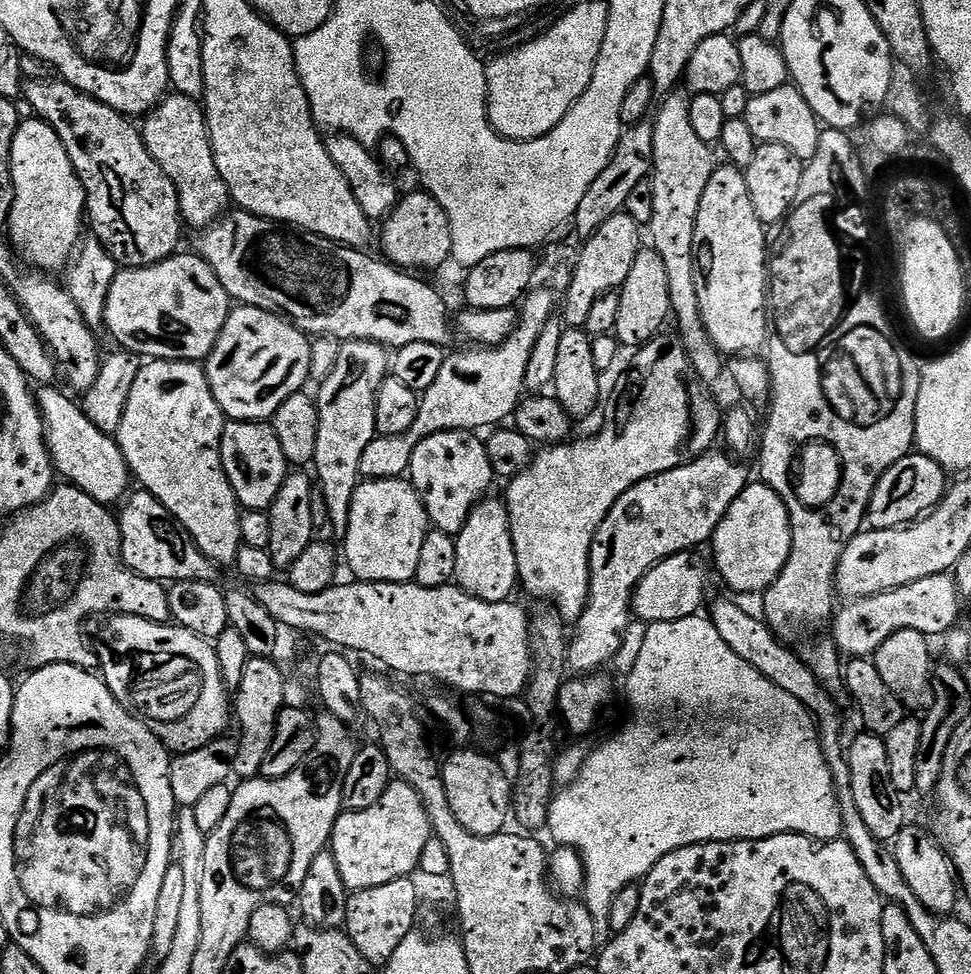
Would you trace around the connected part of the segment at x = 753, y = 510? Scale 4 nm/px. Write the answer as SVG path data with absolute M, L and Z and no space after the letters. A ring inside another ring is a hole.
M749 483L742 494L734 498L722 522L718 522L710 541L711 548L716 572L724 579L726 587L736 592L763 593L782 574L790 558L791 518L784 499L769 484Z

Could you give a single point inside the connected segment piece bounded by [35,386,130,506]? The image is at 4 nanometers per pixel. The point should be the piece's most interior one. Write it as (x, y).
(90, 459)

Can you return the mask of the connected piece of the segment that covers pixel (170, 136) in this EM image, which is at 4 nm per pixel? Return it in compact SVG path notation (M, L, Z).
M179 94L165 95L164 99L143 117L142 135L146 150L154 158L154 162L158 162L166 178L174 182L180 214L187 227L189 224L196 228L195 230L207 229L209 224L229 211L228 187L218 174L208 122L204 119L203 107L197 101Z

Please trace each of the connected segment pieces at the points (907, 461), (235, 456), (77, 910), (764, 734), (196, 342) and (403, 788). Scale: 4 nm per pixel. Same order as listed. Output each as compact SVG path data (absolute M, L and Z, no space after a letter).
M910 454L890 466L877 479L867 513L867 523L873 529L902 528L928 515L939 504L946 491L946 469L928 456Z
M228 420L222 430L220 457L237 501L245 509L253 508L259 512L271 508L278 490L282 490L282 482L290 474L288 459L282 454L282 445L278 443L278 434L274 434L271 423Z
M92 744L92 748L72 748L72 752L56 756L56 760L48 764L48 768L40 768L40 772L36 772L36 780L32 780L30 794L26 794L22 818L18 818L14 850L18 882L22 882L22 894L26 894L26 898L30 898L30 902L36 907L55 908L58 912L74 914L74 918L87 918L87 920L104 920L104 916L120 912L120 908L124 908L124 904L132 900L136 884L144 880L144 868L148 868L148 852L152 852L152 820L148 820L148 800L144 800L144 792L140 792L140 780L136 780L136 772L132 772L128 756L124 756L120 748L108 748L108 744Z
M707 615L679 618L678 621L648 624L644 628L644 637L640 640L640 649L636 652L636 661L632 664L632 673L628 676L628 696L632 699L632 717L621 732L604 740L593 752L589 751L584 758L580 772L569 784L563 785L553 795L548 807L549 832L557 841L557 845L572 848L584 863L584 890L582 903L594 918L597 933L604 934L608 928L608 919L612 916L612 903L623 888L632 883L643 881L650 870L666 854L679 848L710 842L726 842L727 840L765 840L778 834L793 832L799 836L808 836L817 842L841 839L844 827L840 804L836 801L836 783L828 769L824 751L820 745L820 733L816 731L816 721L807 710L794 698L794 694L786 694L782 686L770 682L750 662L742 662L726 642L722 642L722 634L714 630L711 619Z
M178 252L154 266L117 271L107 295L104 328L112 334L119 347L143 359L202 362L212 352L231 309L231 296L218 281L213 268L197 253Z
M396 778L374 806L357 812L341 811L334 822L330 851L334 862L338 862L338 874L342 874L344 885L352 892L361 892L411 877L412 871L419 869L422 849L430 839L432 823L422 798L407 782Z

